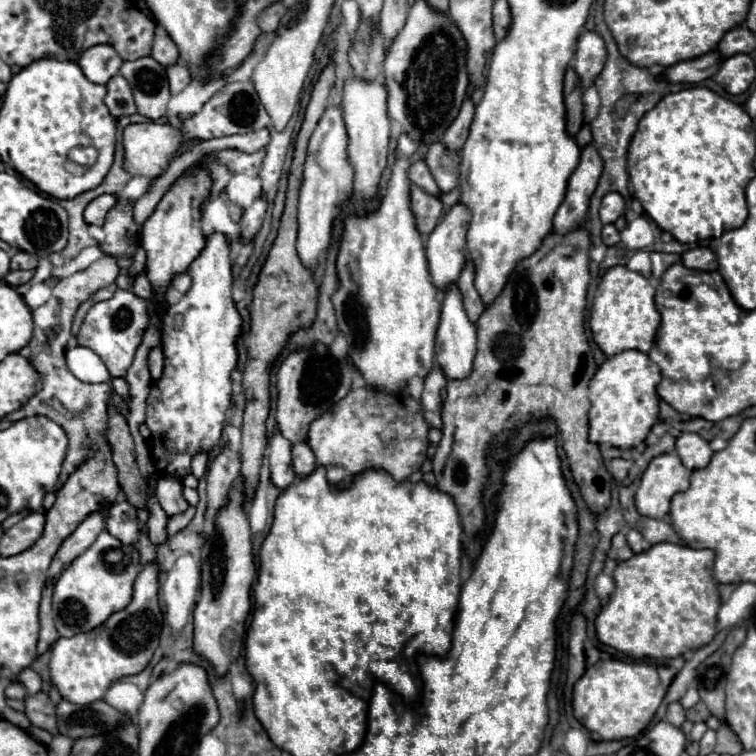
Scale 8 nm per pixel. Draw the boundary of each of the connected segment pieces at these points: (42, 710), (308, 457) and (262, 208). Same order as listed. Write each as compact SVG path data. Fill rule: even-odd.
M38 693L38 695L32 695L32 697L26 697L24 701L26 709L26 717L30 719L30 723L34 727L40 727L40 729L46 729L50 731L52 735L56 735L56 707L50 703L48 695L44 693Z
M306 443L294 445L294 449L292 449L292 469L294 469L298 479L304 479L310 473L314 473L316 459L314 459L314 453L310 451L310 447Z
M260 193L256 197L256 201L244 209L244 215L242 215L242 231L240 231L240 239L242 241L250 241L262 227L262 221L264 221L264 215L266 215L266 209L268 209L268 201L266 201L266 195Z

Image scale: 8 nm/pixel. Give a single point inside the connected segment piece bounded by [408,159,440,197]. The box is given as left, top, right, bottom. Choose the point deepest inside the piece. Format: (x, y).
(419, 175)

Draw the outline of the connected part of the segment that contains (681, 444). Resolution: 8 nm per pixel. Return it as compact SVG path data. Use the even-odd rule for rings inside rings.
M682 433L676 439L676 455L690 471L694 471L704 469L710 463L714 451L710 449L710 443L702 439L698 433Z

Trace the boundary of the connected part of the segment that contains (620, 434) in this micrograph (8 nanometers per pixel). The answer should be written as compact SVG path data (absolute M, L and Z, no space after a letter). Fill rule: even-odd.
M622 351L614 357L608 357L596 375L590 381L590 441L596 445L608 443L618 449L632 449L640 445L650 433L652 425L658 419L658 403L660 397L656 393L656 385L662 375L658 365L650 361L650 357L642 351Z

